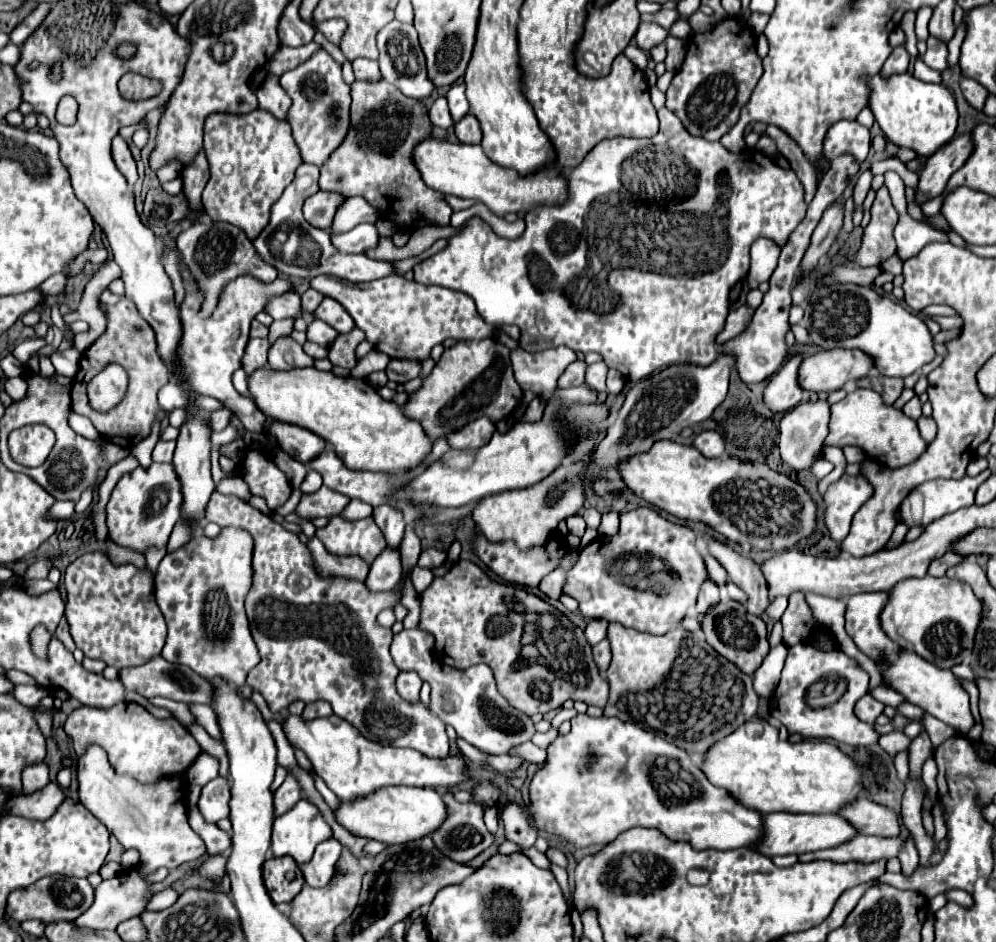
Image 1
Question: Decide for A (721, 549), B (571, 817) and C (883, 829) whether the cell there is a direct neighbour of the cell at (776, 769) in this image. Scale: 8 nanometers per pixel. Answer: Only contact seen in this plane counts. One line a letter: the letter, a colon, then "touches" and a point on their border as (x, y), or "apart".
A: apart
B: touches (728, 792)
C: touches (849, 802)

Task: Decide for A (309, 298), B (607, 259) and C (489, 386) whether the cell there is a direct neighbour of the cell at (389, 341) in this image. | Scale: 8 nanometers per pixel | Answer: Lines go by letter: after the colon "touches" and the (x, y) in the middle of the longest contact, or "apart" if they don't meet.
A: touches (318, 291)
B: touches (464, 293)
C: touches (476, 339)

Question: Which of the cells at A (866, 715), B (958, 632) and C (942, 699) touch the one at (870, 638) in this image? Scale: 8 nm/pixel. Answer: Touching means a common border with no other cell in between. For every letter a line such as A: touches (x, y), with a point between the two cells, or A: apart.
A: apart
B: touches (882, 628)
C: touches (893, 656)

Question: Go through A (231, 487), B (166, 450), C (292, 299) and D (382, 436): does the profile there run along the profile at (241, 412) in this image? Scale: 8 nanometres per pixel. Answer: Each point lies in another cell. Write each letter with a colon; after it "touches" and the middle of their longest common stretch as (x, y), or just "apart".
A: apart
B: apart
C: touches (275, 295)
D: touches (258, 408)

